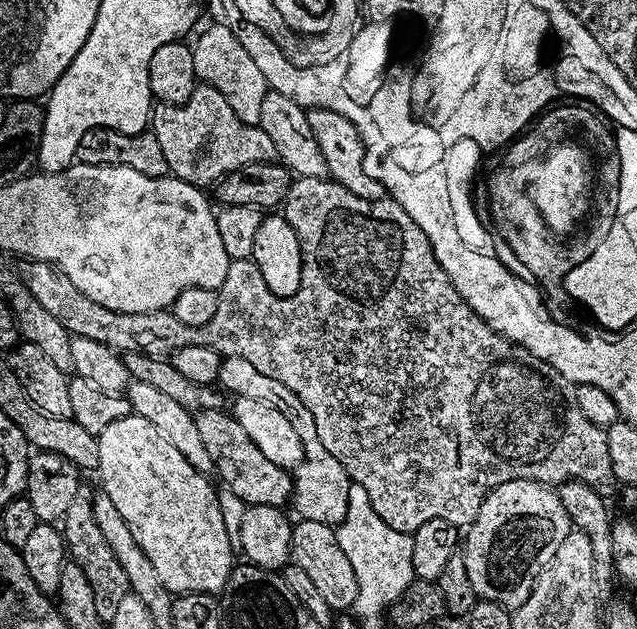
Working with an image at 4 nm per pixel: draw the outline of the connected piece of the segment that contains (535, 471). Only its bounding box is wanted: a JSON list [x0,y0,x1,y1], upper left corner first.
[19,177,619,534]

